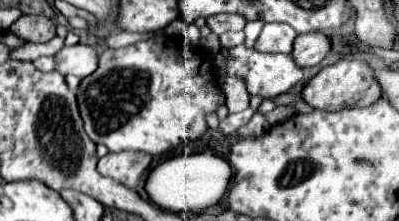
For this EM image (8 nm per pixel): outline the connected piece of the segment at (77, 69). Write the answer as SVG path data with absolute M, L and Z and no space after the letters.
M73 45L73 47L63 47L61 51L55 53L55 71L61 73L63 77L75 75L83 79L85 75L91 75L97 67L97 51L89 45Z

